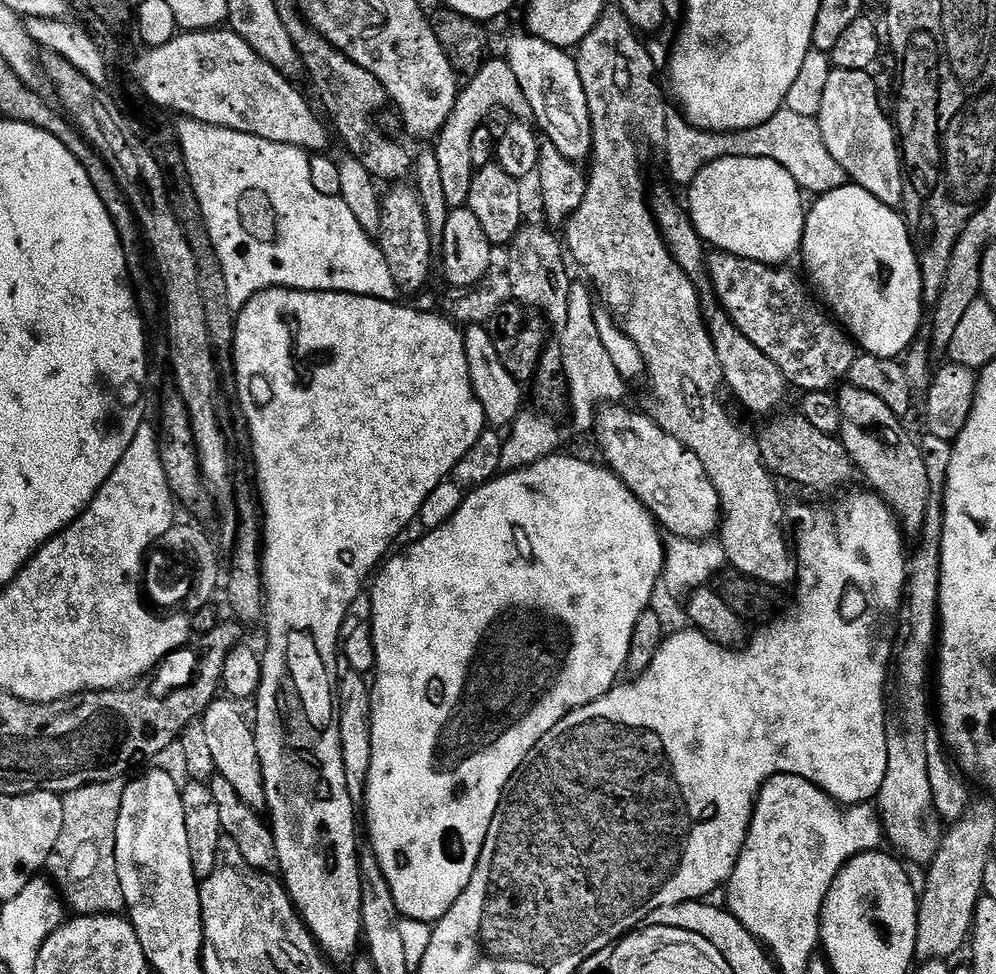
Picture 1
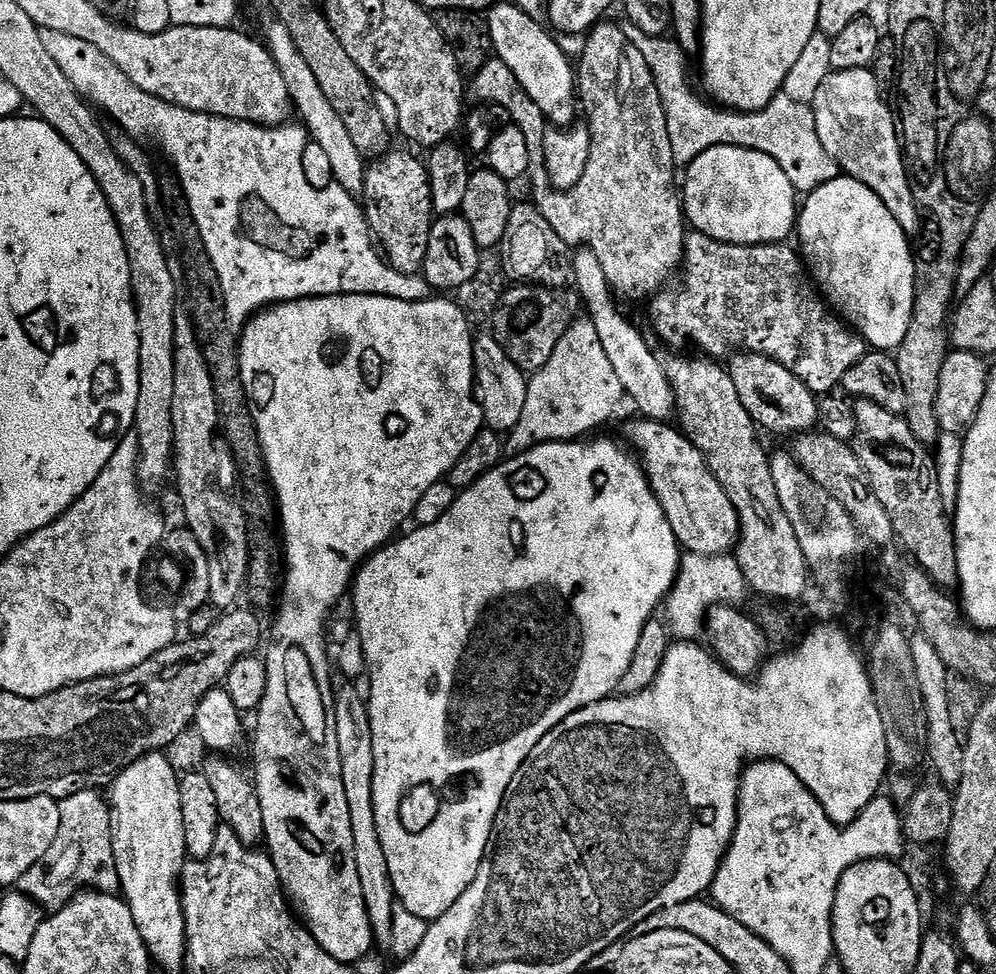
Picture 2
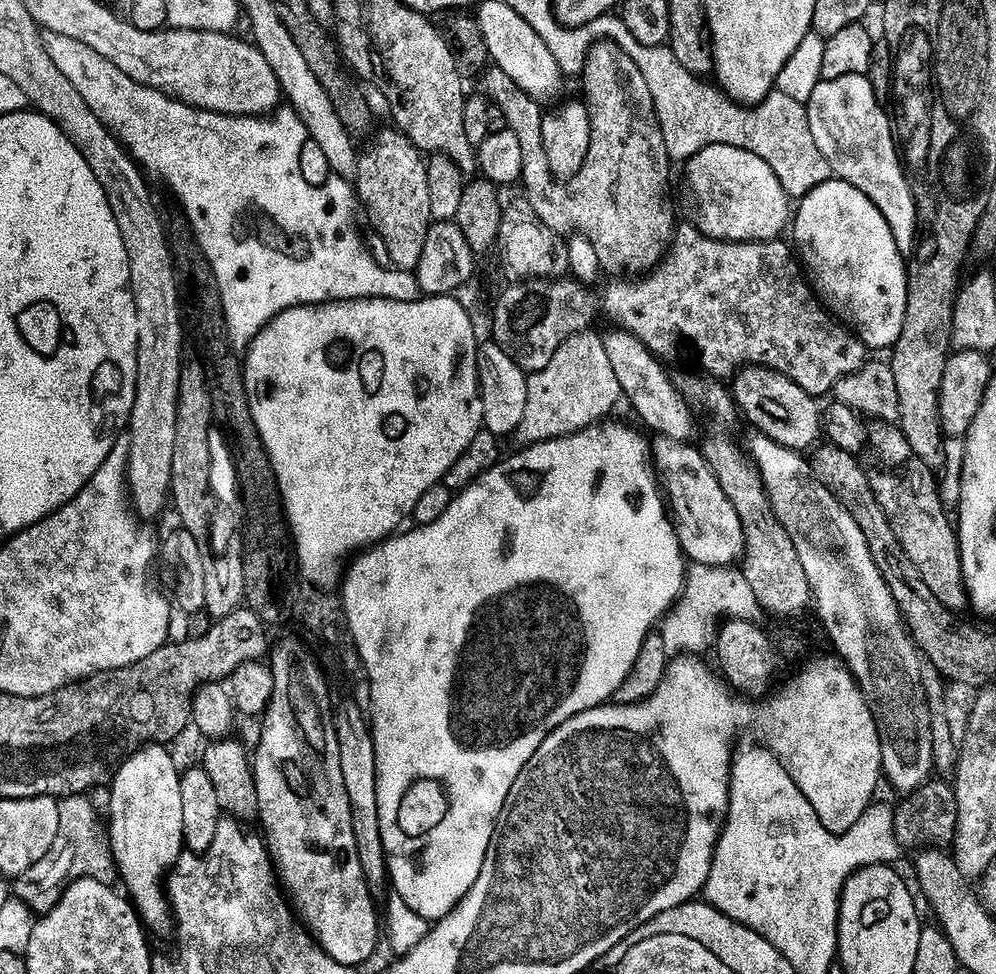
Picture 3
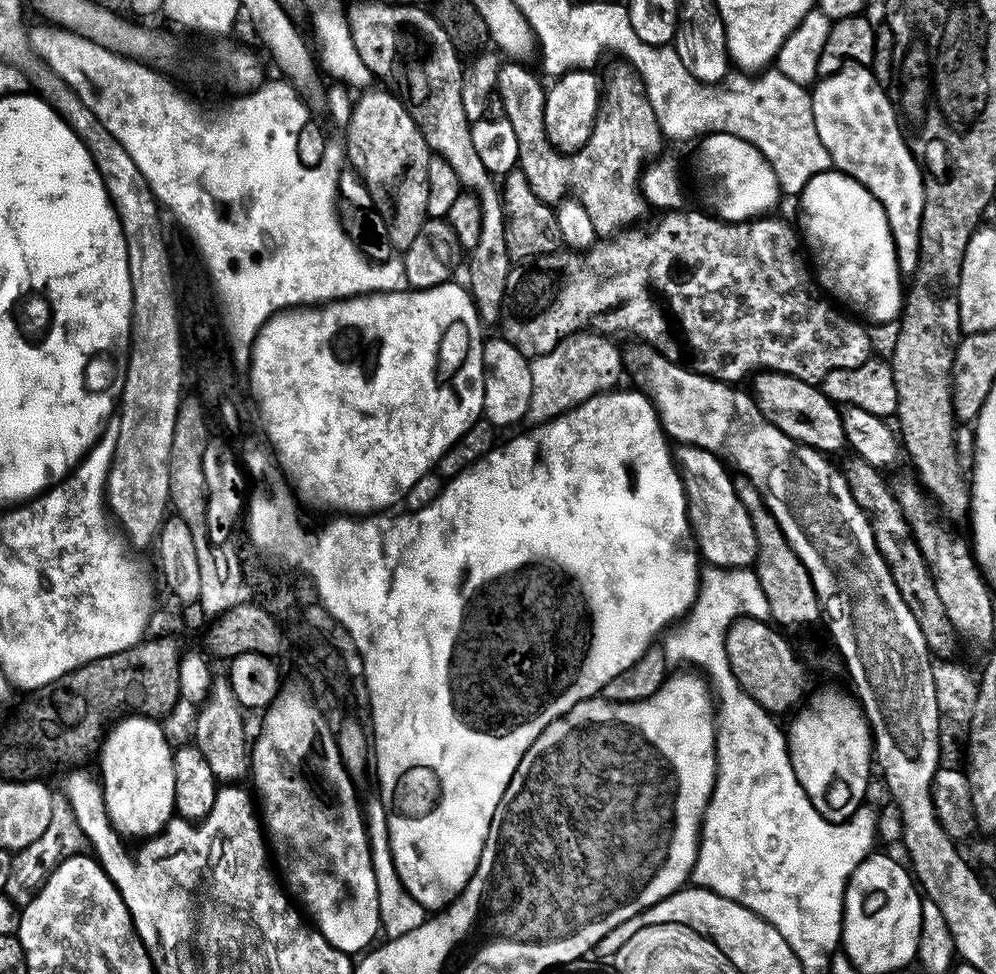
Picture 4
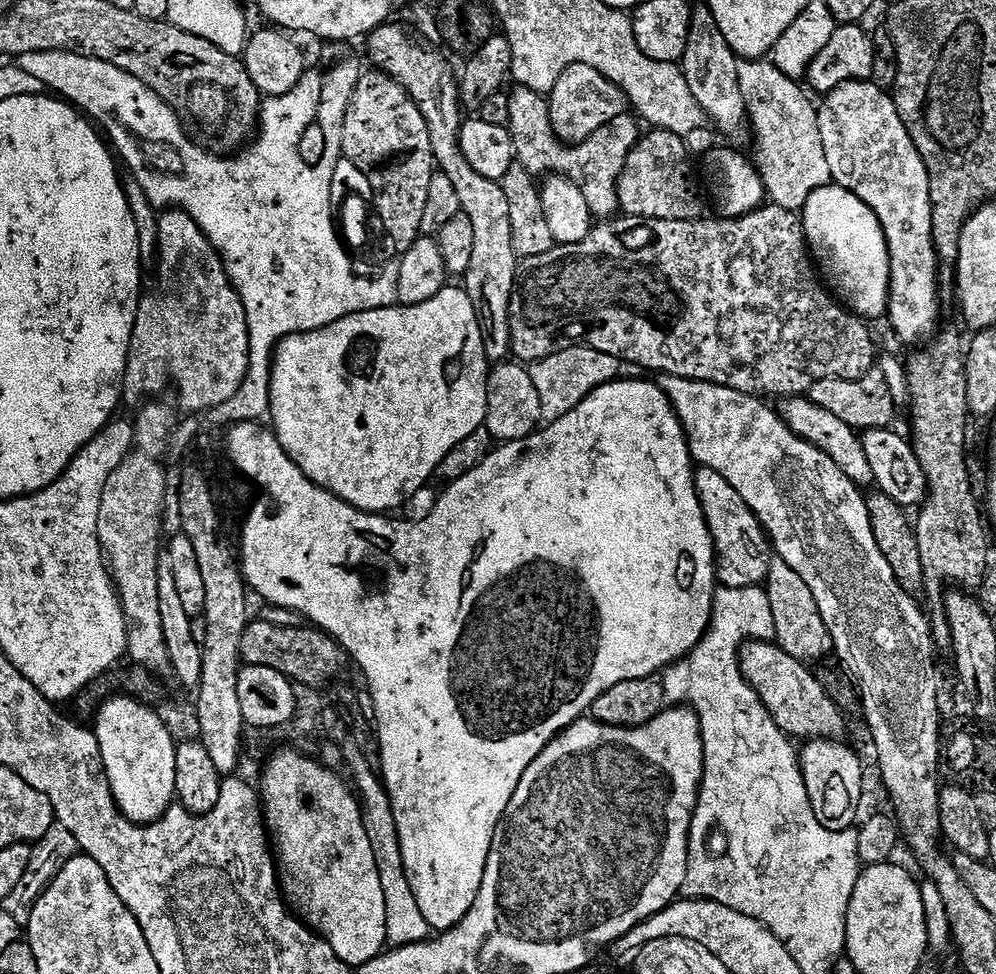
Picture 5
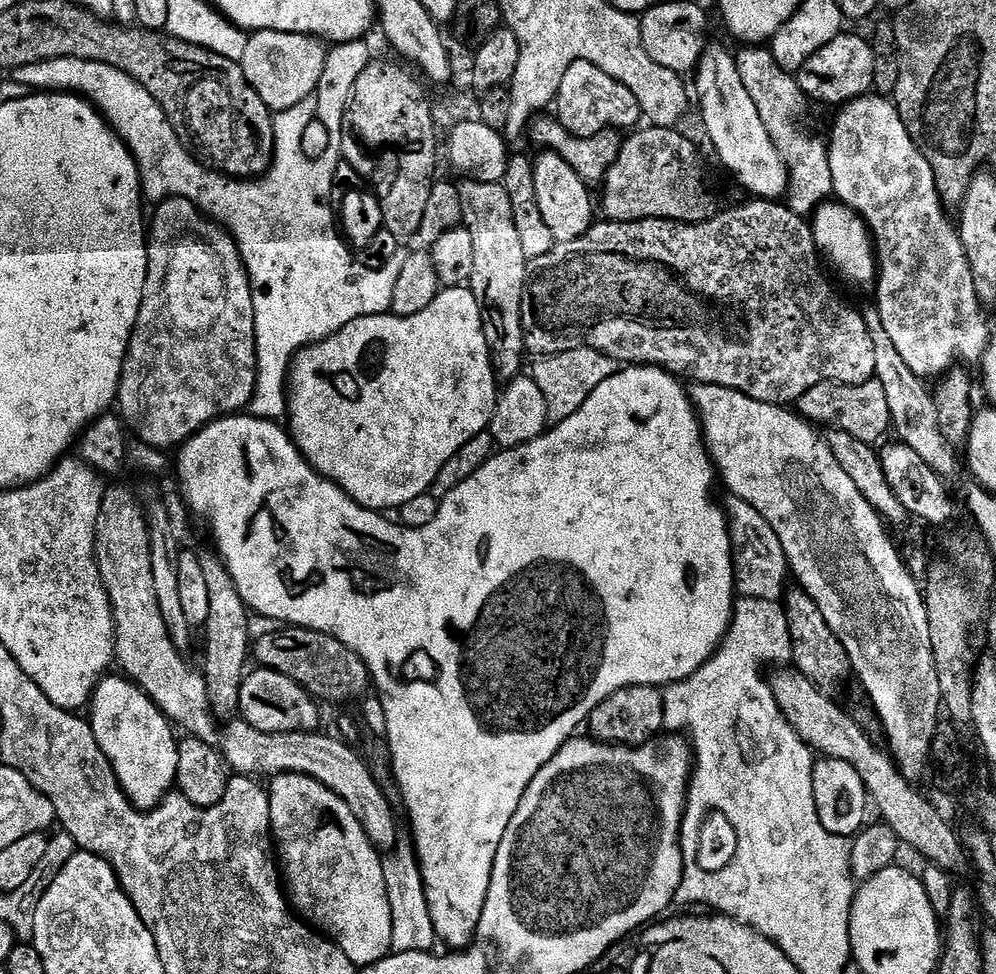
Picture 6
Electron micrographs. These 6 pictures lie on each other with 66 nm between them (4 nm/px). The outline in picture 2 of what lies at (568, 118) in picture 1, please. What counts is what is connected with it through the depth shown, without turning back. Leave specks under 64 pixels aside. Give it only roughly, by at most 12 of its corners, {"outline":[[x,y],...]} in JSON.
{"outline":[[510,4],[486,17],[489,45],[551,125],[576,104],[559,41]]}

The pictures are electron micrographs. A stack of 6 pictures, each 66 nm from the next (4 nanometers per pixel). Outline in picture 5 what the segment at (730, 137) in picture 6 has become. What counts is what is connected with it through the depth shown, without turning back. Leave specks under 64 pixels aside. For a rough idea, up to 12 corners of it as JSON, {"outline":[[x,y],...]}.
{"outline":[[692,8],[682,71],[720,132],[745,131],[740,65],[714,14]]}

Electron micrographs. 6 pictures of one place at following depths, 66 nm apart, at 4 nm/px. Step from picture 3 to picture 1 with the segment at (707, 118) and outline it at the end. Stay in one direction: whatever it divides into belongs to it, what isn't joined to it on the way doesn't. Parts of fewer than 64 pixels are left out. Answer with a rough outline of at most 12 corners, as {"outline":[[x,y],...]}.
{"outline":[[778,111],[741,132],[664,120],[673,185],[727,156],[770,158],[805,193],[846,180],[811,116]]}

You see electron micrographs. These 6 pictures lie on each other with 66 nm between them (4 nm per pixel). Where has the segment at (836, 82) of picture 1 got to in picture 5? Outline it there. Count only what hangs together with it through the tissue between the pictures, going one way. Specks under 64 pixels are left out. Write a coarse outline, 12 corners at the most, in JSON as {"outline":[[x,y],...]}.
{"outline":[[872,80],[823,97],[833,174],[888,244],[886,320],[937,335],[930,178]]}

